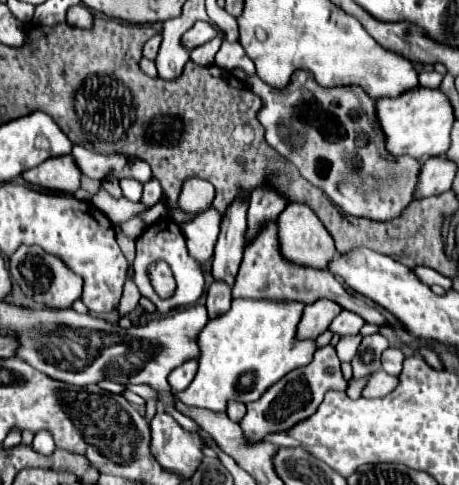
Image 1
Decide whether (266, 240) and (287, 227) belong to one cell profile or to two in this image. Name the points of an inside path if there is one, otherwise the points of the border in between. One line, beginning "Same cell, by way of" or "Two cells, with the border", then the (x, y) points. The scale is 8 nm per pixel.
Two cells, with the border (276, 221), (277, 241), (279, 242), (281, 257), (284, 257), (285, 261), (296, 266), (316, 268), (316, 270), (329, 269)

